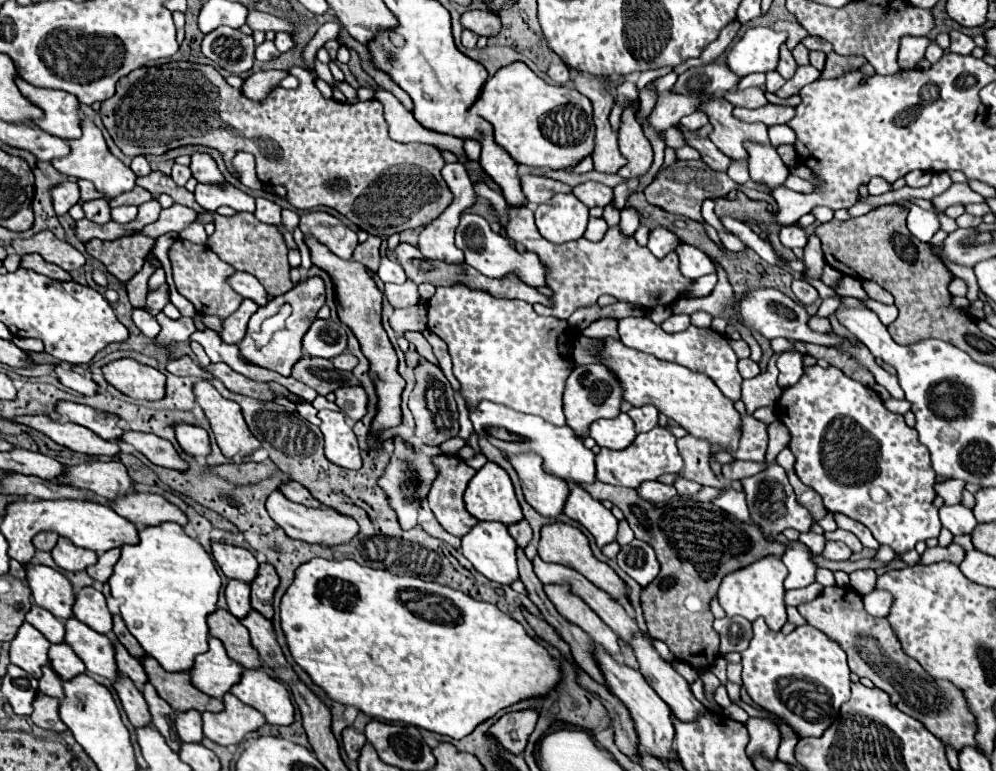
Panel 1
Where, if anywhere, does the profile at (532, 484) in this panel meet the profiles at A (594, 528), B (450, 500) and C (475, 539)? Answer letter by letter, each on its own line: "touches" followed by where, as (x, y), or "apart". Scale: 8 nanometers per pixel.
A: touches (566, 499)
B: apart
C: apart

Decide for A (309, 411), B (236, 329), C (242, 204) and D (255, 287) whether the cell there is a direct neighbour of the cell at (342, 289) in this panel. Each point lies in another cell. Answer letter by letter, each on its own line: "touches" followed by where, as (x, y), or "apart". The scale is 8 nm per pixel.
A: apart
B: apart
C: apart
D: apart

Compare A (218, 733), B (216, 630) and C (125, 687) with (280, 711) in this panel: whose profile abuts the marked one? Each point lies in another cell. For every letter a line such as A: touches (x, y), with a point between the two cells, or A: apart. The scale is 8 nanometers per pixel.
A: touches (249, 705)
B: touches (253, 668)
C: apart

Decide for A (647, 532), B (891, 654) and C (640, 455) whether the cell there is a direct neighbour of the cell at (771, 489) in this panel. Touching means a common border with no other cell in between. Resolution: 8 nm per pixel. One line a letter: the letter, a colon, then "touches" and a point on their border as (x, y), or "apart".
A: touches (758, 527)
B: apart
C: apart

